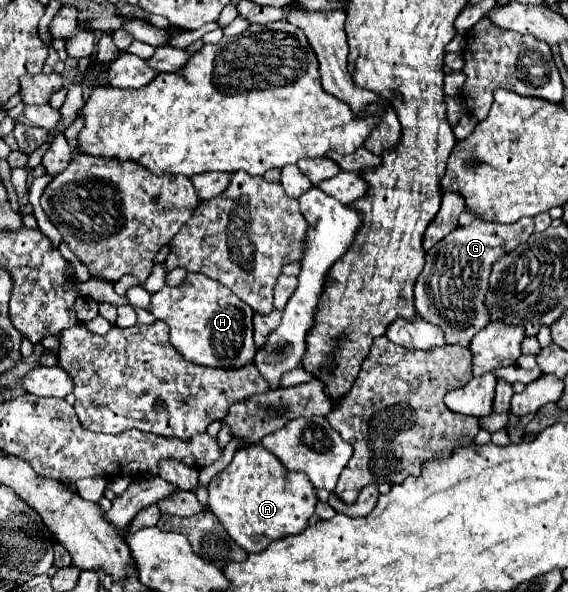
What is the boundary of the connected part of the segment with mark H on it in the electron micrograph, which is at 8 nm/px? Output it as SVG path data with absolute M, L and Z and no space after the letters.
M187 274L185 282L177 288L163 286L159 292L151 296L149 312L163 320L171 328L171 344L195 364L211 366L211 368L241 368L245 364L253 362L255 356L255 344L253 344L253 310L249 304L245 304L237 294L233 294L229 288L219 284L217 280L211 280L203 274Z

